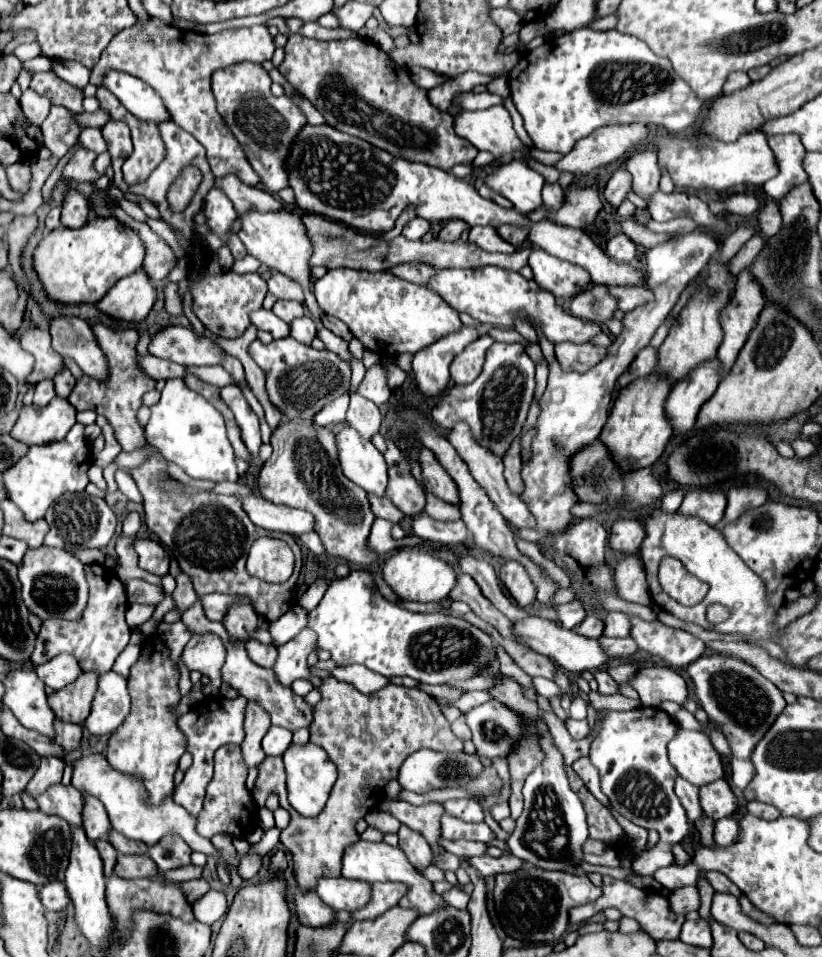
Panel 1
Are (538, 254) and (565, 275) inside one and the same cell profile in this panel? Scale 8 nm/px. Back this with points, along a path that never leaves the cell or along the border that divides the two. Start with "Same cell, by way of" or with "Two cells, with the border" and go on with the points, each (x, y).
Same cell, by way of (551, 266)

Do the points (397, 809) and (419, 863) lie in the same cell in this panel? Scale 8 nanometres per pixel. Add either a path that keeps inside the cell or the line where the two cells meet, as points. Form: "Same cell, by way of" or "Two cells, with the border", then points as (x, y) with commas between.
Two cells, with the border (401, 825), (421, 833), (428, 840), (434, 853)

